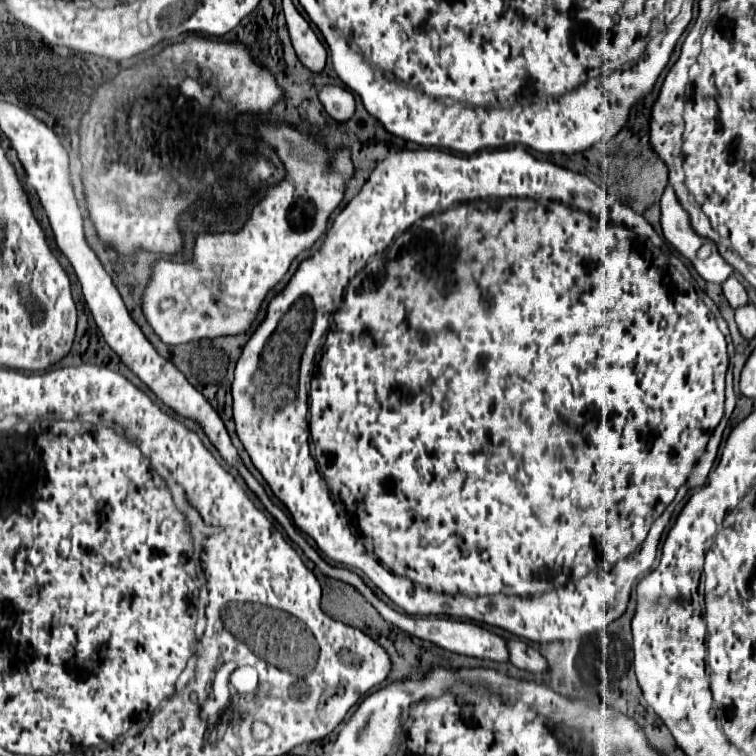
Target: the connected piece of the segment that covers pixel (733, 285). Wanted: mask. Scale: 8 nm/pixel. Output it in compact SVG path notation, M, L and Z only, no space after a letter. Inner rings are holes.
M729 276L729 278L723 282L723 294L725 294L725 298L729 300L731 308L737 308L737 306L743 306L743 304L749 302L745 288L741 286L741 282L739 282L735 276Z

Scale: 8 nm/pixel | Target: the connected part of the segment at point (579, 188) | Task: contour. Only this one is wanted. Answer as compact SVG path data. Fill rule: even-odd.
M513 146L513 147L509 147L509 148L503 148L503 150L499 150L499 152L497 152L497 150L481 150L481 152L479 152L479 154L473 154L473 156L461 156L461 154L451 154L451 152L448 152L448 151L446 151L446 150L441 150L441 149L435 149L435 148L418 148L418 149L417 149L417 150L410 150L410 149L405 149L405 148L404 148L404 149L395 149L395 150L393 150L393 152L389 152L389 154L387 154L387 158L385 158L385 160L383 160L383 162L381 162L381 164L379 164L379 166L377 166L377 168L375 168L375 170L373 170L373 174L371 174L371 178L369 178L369 180L367 180L367 184L365 184L365 186L363 186L363 190L361 190L361 192L359 192L359 194L357 194L357 196L355 196L355 198L353 198L353 200L351 200L351 202L349 202L349 204L347 204L347 206L345 206L345 208L343 208L343 210L341 210L341 212L339 212L339 216L337 216L337 218L335 218L335 222L333 222L333 226L331 226L331 228L329 228L329 232L327 232L327 236L325 236L325 240L323 240L323 246L321 246L321 248L319 248L319 250L317 250L317 252L315 252L315 254L313 254L313 256L311 256L311 258L307 258L307 260L303 260L303 262L301 262L301 264L299 264L299 268L297 268L297 272L295 272L295 274L293 274L293 278L291 278L291 282L289 282L289 284L287 284L287 286L285 286L285 288L283 288L283 290L281 290L281 292L279 292L279 294L277 294L277 296L275 296L275 298L273 298L273 300L271 300L271 302L269 302L269 308L267 308L267 316L265 316L265 320L263 320L263 322L261 322L261 324L259 324L259 326L257 326L257 330L255 330L255 332L253 332L253 336L251 336L251 338L249 338L249 342L247 342L247 344L245 344L245 348L243 348L243 356L241 356L241 360L238 360L238 361L237 361L237 364L236 364L236 366L235 366L235 380L233 380L233 386L231 386L231 390L233 390L233 420L235 420L235 427L236 427L236 434L237 434L237 436L239 436L239 440L241 440L241 444L243 444L243 446L245 446L245 450L247 450L247 454L249 454L249 456L251 456L251 460L253 460L253 464L255 464L255 468L257 468L257 470L259 470L259 472L261 472L261 476L263 476L263 478L265 478L265 482L267 482L267 484L269 484L269 486L271 486L271 490L272 490L272 492L273 492L273 493L274 493L274 495L275 495L275 496L276 496L276 497L277 497L277 498L278 498L278 499L279 499L279 500L280 500L280 501L281 501L281 502L283 502L283 504L285 504L285 506L287 506L287 510L289 510L289 514L293 514L293 512L295 512L295 514L293 514L293 522L295 522L295 526L297 526L297 528L299 528L299 530L303 530L303 532L305 532L305 534L309 534L309 536L311 536L311 538L313 538L313 540L315 540L315 542L317 542L317 546L319 546L319 550L321 550L321 552L323 552L323 554L325 554L325 556L327 556L327 558L331 558L331 560L333 560L333 562L339 562L339 564L343 564L343 566L347 566L347 568L351 568L351 570L353 570L353 568L357 568L357 570L359 570L359 572L361 572L361 574L363 574L363 576L365 576L365 578L367 578L367 580L369 580L369 582L371 582L371 584L373 584L373 586L375 586L375 588L379 588L379 590L381 590L381 592L383 592L383 594L385 594L385 596L387 596L387 598L389 598L389 600L391 600L391 602L395 602L395 604L397 604L397 606L399 606L399 608L403 608L403 610L405 610L405 612L407 612L407 614L447 614L447 616L455 616L455 618L469 618L469 620L473 620L473 622L483 622L483 624L489 624L489 626L497 626L497 628L503 628L503 630L507 630L507 632L511 632L511 634L515 634L515 636L519 636L519 638L527 638L527 640L531 640L531 642L541 642L541 644L543 644L543 642L553 642L553 640L575 640L575 638L581 638L581 636L585 636L585 634L591 634L591 632L597 632L597 630L603 630L603 628L607 628L607 626L609 626L609 624L611 624L611 622L613 622L613 620L615 620L615 618L619 618L619 616L621 616L621 614L623 614L623 612L625 612L625 610L627 610L627 602L629 602L629 590L631 590L631 586L633 586L633 584L635 584L635 580L637 580L637 578L639 578L639 576L641 576L641 574L645 574L645 572L647 572L647 570L651 570L651 566L653 566L653 562L655 562L655 556L657 556L657 544L659 544L659 538L661 538L661 532L663 532L663 528L665 528L665 525L667 525L667 524L668 524L668 522L669 522L669 520L670 520L670 518L671 518L671 516L672 516L672 513L673 513L673 511L674 511L674 509L675 509L675 507L676 507L676 505L678 505L678 504L679 504L679 503L680 503L680 502L681 502L681 501L682 501L682 499L683 499L683 498L684 498L684 497L685 497L685 495L686 495L686 494L687 494L687 492L688 492L688 490L689 490L689 489L691 489L691 488L694 488L694 487L697 487L697 486L700 486L700 485L702 485L702 484L704 484L704 483L705 483L705 482L706 482L706 481L707 481L707 478L708 478L708 476L709 476L709 473L710 473L710 471L709 471L709 468L711 468L711 464L713 464L713 460L715 460L715 458L716 458L716 456L717 456L717 454L718 454L718 450L719 450L719 446L720 446L720 443L721 443L721 441L722 441L722 436L723 436L723 432L724 432L724 429L725 429L725 428L726 428L726 426L727 426L727 424L728 424L728 422L729 422L729 419L730 419L730 417L731 417L731 415L732 415L732 413L733 413L733 410L734 410L734 409L735 409L735 406L736 406L736 401L737 401L737 398L736 398L736 395L735 395L735 392L734 392L734 388L733 388L733 381L726 381L726 388L725 388L725 374L727 374L727 366L729 366L729 358L727 358L727 349L728 349L728 354L729 354L729 357L730 357L730 358L732 358L732 356L733 356L733 355L734 355L734 353L735 353L735 347L734 347L734 345L733 345L733 343L732 343L732 342L731 342L731 341L730 341L730 340L728 340L728 346L727 346L727 342L725 342L725 336L723 336L723 334L721 334L721 330L719 330L719 328L717 328L717 324L715 324L715 318L713 318L713 314L711 314L711 312L709 312L709 308L707 308L707 306L705 306L705 304L703 304L703 302L701 302L701 300L699 300L699 296L697 296L697 292L695 292L695 288L693 288L693 286L691 286L691 284L687 284L687 282L685 282L685 280L683 280L683 278L681 278L681 276L679 276L679 274L677 274L677 272L675 272L675 270L673 270L673 266L671 266L671 264L669 264L669 260L667 260L667 256L665 256L665 254L663 254L663 252L661 252L661 250L659 250L659 248L663 248L663 246L665 246L665 242L663 242L663 240L661 240L661 238L659 238L659 234L657 234L657 232L655 232L655 230L653 230L653 226L651 226L651 224L649 224L649 222L647 222L647 224L629 224L629 226L631 226L631 228L629 228L629 226L625 226L625 224L623 224L623 222L621 222L621 220L623 220L623 218L627 218L627 214L633 214L633 212L631 212L631 210L619 210L619 212L613 212L613 214L611 214L611 210L613 210L613 206L617 206L617 204L615 204L615 202L607 202L607 200L605 200L605 198L607 198L607 192L605 192L605 190L603 190L603 188L599 188L599 186L597 186L597 184L595 184L595 182L593 182L593 180L589 180L589 178L587 178L587 176L583 176L583 174L577 174L577 172L571 172L571 170L565 170L565 168L561 168L561 166L555 166L555 164L551 164L551 162L543 162L543 160L535 160L535 158L534 158L534 157L533 157L533 156L531 156L531 154L529 154L529 152L528 152L528 151L527 151L527 150L526 150L526 148L524 148L524 147L523 147L523 146ZM427 202L439 202L439 210L445 210L445 208L447 208L447 210L445 210L445 212L443 212L443 214L441 214L441 216L439 216L439 218L437 218L437 220L419 220L419 222L415 222L415 218L419 218L419 214L415 214L415 210L423 210L423 206L427 206ZM451 202L461 202L461 204L459 204L459 206L457 206L457 208L449 208L449 206L451 206ZM324 335L325 335L325 342L323 342L323 346L321 346L321 347L308 347L308 345L306 345L306 346L305 346L305 344L307 344L307 338L309 338L309 341L310 341L310 342L311 342L311 343L313 343L313 344L314 344L314 345L319 345L319 346L320 346L320 345L321 345L321 339L322 339L322 338L323 338L323 336L324 336Z

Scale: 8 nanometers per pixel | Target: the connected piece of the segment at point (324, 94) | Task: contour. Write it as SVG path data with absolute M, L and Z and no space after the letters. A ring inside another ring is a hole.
M327 84L319 90L319 100L327 114L335 120L347 120L355 112L355 98L347 88Z

